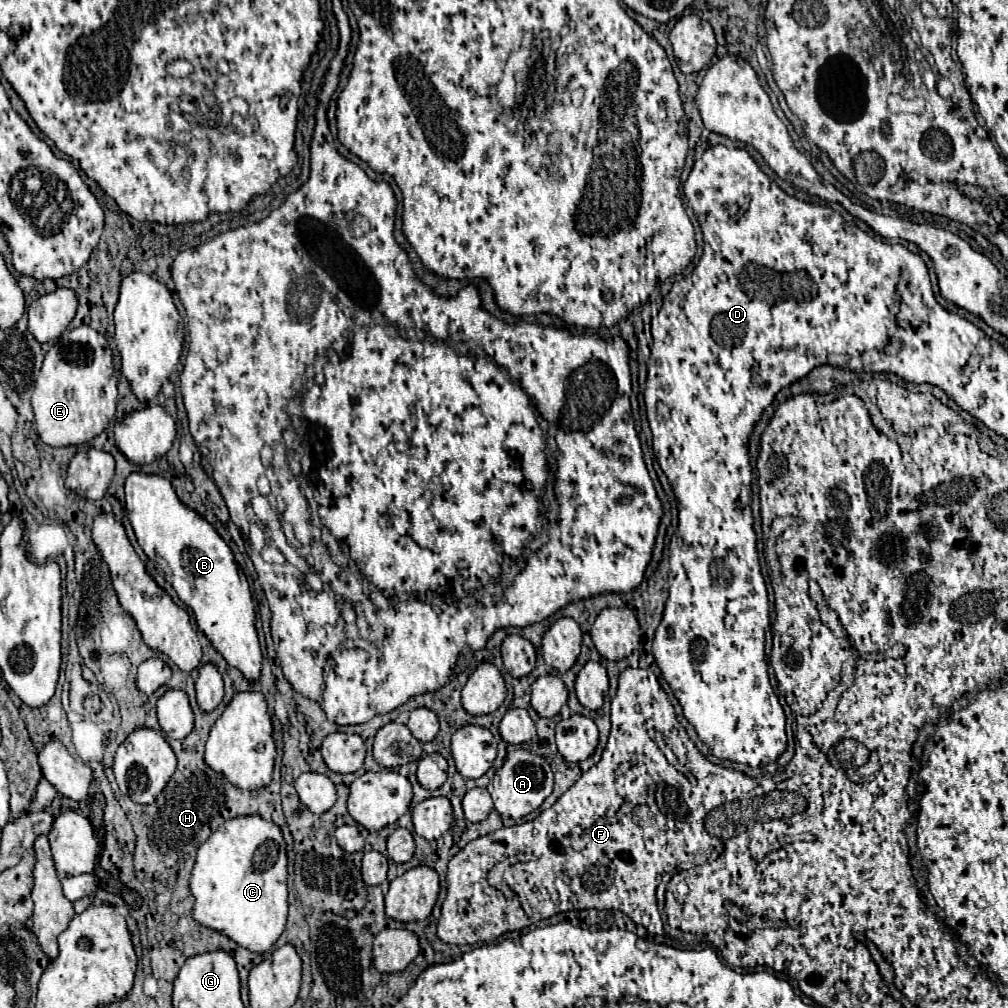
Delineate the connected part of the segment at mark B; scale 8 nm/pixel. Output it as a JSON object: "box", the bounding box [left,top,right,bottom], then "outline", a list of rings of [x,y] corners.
{"box":[125,472,263,682],"outline":[[[133,472],[125,482],[125,510],[135,530],[139,546],[143,548],[147,558],[157,564],[155,568],[169,580],[179,600],[193,610],[197,628],[211,640],[215,650],[227,660],[229,666],[237,668],[249,682],[255,682],[261,676],[261,660],[263,660],[261,644],[255,630],[255,608],[247,578],[239,570],[231,548],[223,542],[223,538],[215,532],[215,528],[209,522],[205,522],[195,510],[187,508],[177,498],[171,482],[165,480],[163,476]]]}

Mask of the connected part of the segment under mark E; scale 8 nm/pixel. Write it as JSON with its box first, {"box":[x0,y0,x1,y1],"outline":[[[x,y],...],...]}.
{"box":[31,326,117,446],"outline":[[[89,326],[63,332],[45,354],[31,404],[37,434],[49,446],[79,446],[99,436],[117,410],[117,380],[109,342]]]}

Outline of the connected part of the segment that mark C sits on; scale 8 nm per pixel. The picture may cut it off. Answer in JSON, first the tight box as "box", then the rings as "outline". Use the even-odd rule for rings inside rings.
{"box":[189,814,287,954],"outline":[[[259,814],[227,820],[203,842],[197,850],[195,866],[189,880],[193,904],[193,920],[203,928],[223,932],[239,946],[253,954],[265,954],[273,948],[285,930],[287,922],[287,852],[281,828],[273,822],[263,820]]]}

